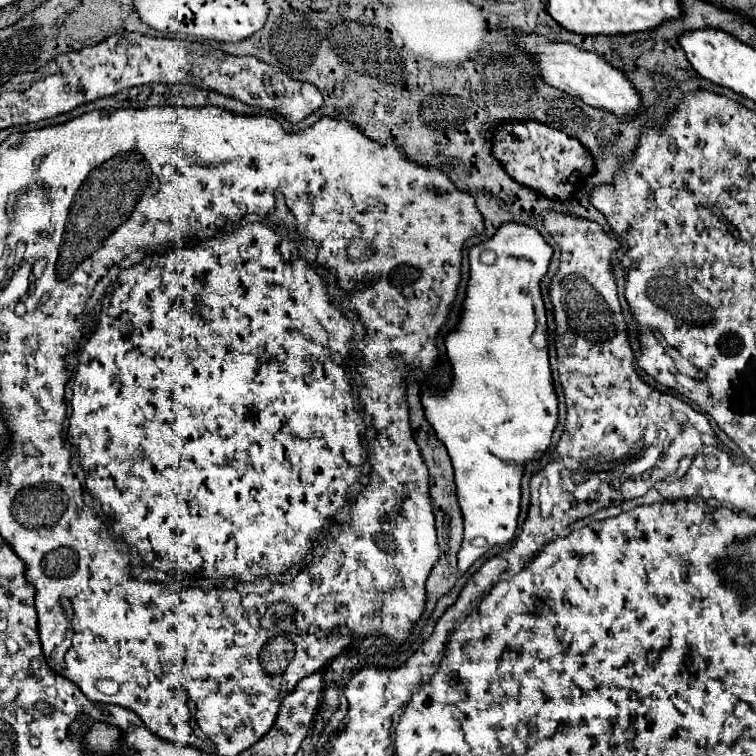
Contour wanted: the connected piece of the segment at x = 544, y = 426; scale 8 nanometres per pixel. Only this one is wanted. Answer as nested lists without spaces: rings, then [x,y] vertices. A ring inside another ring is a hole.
[[[507,222],[499,226],[495,236],[473,246],[469,250],[471,274],[463,300],[463,312],[455,330],[451,330],[445,336],[445,350],[453,376],[451,384],[443,390],[421,384],[421,402],[425,408],[425,416],[431,422],[437,440],[443,442],[443,446],[447,448],[455,470],[457,500],[465,524],[463,544],[457,554],[461,572],[467,572],[473,566],[473,562],[489,548],[497,544],[507,544],[513,538],[519,516],[519,482],[523,476],[525,460],[541,458],[541,454],[547,450],[551,442],[553,428],[557,426],[557,396],[553,390],[547,348],[535,348],[531,342],[531,334],[535,332],[535,328],[545,326],[545,308],[539,282],[549,268],[551,256],[553,250],[543,240],[543,236],[535,228],[517,222]],[[485,248],[497,254],[497,260],[491,266],[479,260],[479,254]],[[473,538],[485,538],[487,546],[473,546]]]

